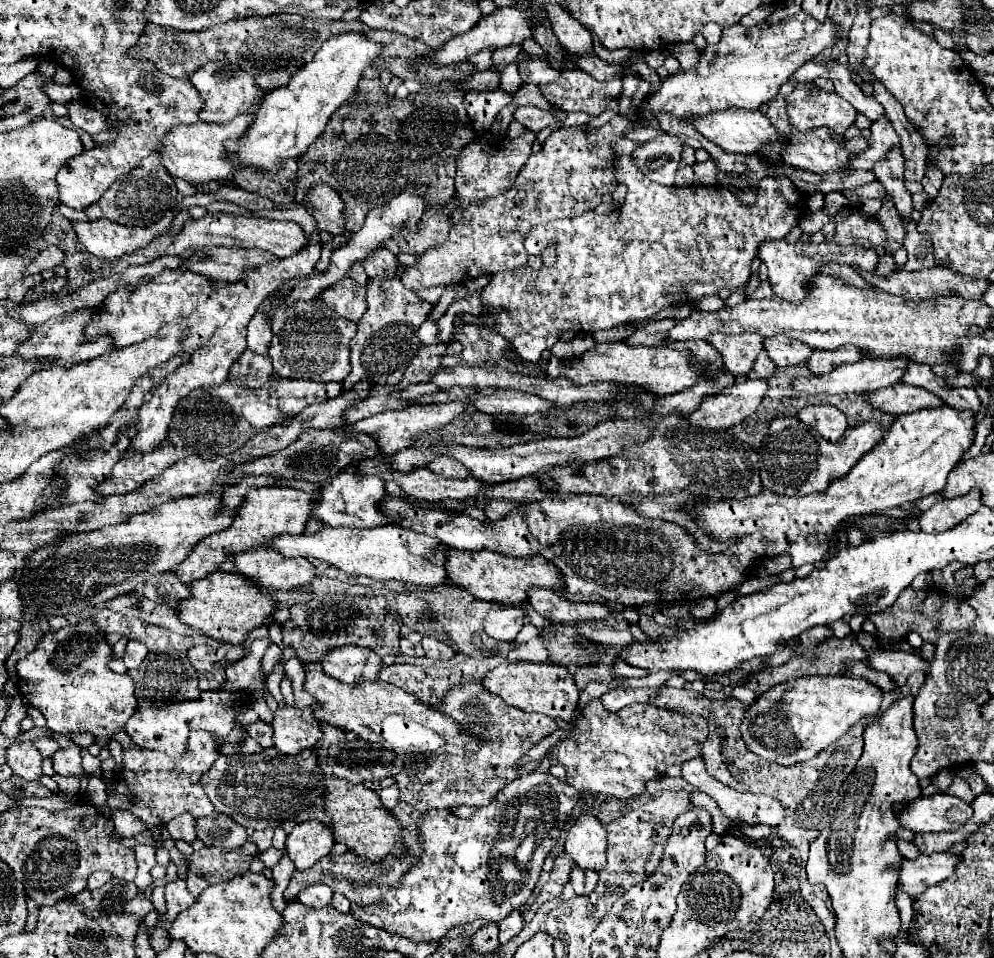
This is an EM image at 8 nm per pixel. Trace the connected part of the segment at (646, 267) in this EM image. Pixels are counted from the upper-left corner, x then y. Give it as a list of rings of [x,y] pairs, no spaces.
[[[624,154],[624,156],[618,156],[616,162],[614,162],[614,174],[618,176],[618,182],[620,184],[626,184],[628,186],[628,196],[626,196],[626,202],[612,210],[610,214],[596,214],[596,212],[584,212],[582,216],[578,218],[570,218],[570,220],[554,220],[554,222],[548,222],[548,224],[542,224],[542,226],[536,226],[534,230],[530,230],[530,234],[526,236],[526,250],[528,254],[532,256],[542,256],[542,250],[554,246],[556,248],[556,264],[552,268],[540,268],[540,270],[504,270],[502,274],[494,274],[494,278],[490,280],[490,284],[486,288],[480,290],[480,298],[482,298],[482,312],[478,316],[480,324],[478,328],[488,328],[496,334],[502,334],[504,338],[508,338],[514,348],[518,350],[518,354],[524,358],[524,360],[530,360],[530,362],[538,362],[538,356],[544,352],[544,350],[550,350],[558,340],[560,340],[560,334],[562,332],[596,332],[596,330],[608,330],[608,328],[614,328],[618,324],[646,324],[646,322],[654,322],[654,316],[660,314],[662,310],[670,310],[674,304],[678,302],[688,302],[688,304],[694,304],[698,302],[700,298],[704,296],[712,296],[712,294],[718,294],[720,290],[744,290],[746,282],[750,280],[752,276],[752,260],[754,256],[758,254],[758,246],[766,240],[782,240],[786,238],[786,234],[798,224],[798,214],[802,216],[802,212],[808,212],[806,208],[806,196],[794,186],[794,182],[788,178],[788,176],[778,176],[778,178],[764,178],[758,186],[758,200],[754,206],[746,208],[742,206],[734,194],[730,190],[726,190],[724,186],[704,186],[704,184],[692,184],[692,186],[686,186],[686,188],[678,188],[678,186],[662,186],[662,184],[656,184],[652,180],[648,180],[636,166],[636,160],[632,154]]]

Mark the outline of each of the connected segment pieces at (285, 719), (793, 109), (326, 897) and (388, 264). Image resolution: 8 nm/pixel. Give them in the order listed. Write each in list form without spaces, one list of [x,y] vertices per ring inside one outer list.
[[[280,706],[274,712],[274,748],[282,754],[300,754],[322,740],[320,720],[314,716],[316,708],[296,710]]]
[[[796,84],[796,90],[786,98],[786,106],[790,124],[800,132],[826,126],[834,134],[844,134],[858,114],[846,100],[818,90],[814,84]]]
[[[318,882],[318,884],[312,884],[312,886],[308,886],[306,890],[302,890],[302,892],[298,894],[298,900],[300,900],[302,904],[310,906],[310,908],[324,908],[324,906],[328,906],[330,900],[332,900],[332,890],[330,890],[326,884]]]
[[[382,248],[382,250],[378,250],[378,254],[374,254],[374,258],[366,260],[364,270],[366,270],[368,278],[398,278],[400,262],[396,260],[396,256],[390,250]]]

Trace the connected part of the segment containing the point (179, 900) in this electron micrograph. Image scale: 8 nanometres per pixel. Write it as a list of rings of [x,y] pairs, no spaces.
[[[176,880],[176,882],[166,884],[164,892],[166,892],[166,908],[168,908],[168,912],[162,916],[162,922],[166,924],[166,928],[170,928],[174,918],[182,910],[192,906],[196,902],[196,898],[186,890],[186,882],[184,880]]]

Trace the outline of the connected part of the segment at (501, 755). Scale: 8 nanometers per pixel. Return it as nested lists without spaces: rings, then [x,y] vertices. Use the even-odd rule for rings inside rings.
[[[470,682],[464,686],[456,686],[444,698],[440,710],[446,710],[454,720],[464,722],[470,726],[474,734],[486,738],[486,746],[480,752],[468,752],[462,757],[442,754],[418,754],[418,758],[428,764],[424,772],[400,772],[396,776],[396,786],[400,788],[400,800],[416,806],[416,810],[454,810],[460,806],[482,808],[486,806],[506,784],[516,778],[514,766],[516,762],[528,754],[528,750],[542,740],[544,736],[552,734],[558,726],[552,718],[544,714],[526,714],[522,710],[509,706],[500,698],[488,692],[480,682]]]

